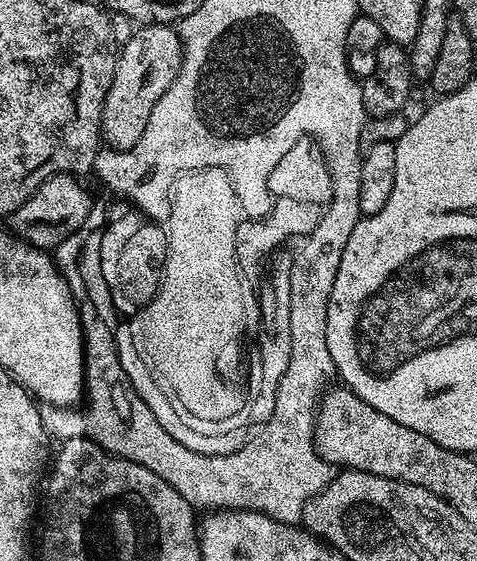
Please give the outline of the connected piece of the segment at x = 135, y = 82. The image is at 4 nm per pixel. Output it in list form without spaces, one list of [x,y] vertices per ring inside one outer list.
[[[172,24],[141,25],[129,38],[124,38],[117,54],[115,75],[107,91],[101,116],[101,135],[104,144],[118,151],[135,147],[147,128],[147,119],[155,111],[155,103],[171,87],[181,70],[183,50],[181,37]]]

